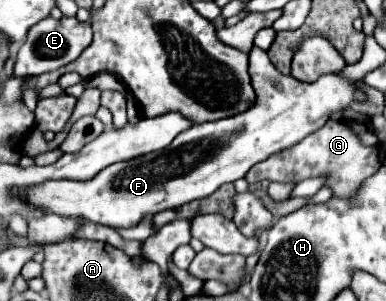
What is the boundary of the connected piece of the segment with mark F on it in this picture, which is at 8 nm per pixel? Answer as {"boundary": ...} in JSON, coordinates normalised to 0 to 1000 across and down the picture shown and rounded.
{"boundary":[[[661,150],[645,176],[645,246],[653,282],[668,289],[668,329],[642,369],[554,409],[503,415],[456,455],[456,482],[446,475],[420,502],[295,542],[264,561],[238,601],[119,601],[93,621],[47,628],[41,641],[83,681],[104,681],[161,721],[223,721],[295,761],[347,754],[378,714],[528,661],[570,615],[632,588],[658,542],[782,468],[829,429],[860,375],[902,362],[922,336],[922,309],[938,302],[927,276],[907,282],[896,256],[876,256],[870,243],[834,249],[813,276],[782,276],[725,243],[694,196],[694,176]]]}

